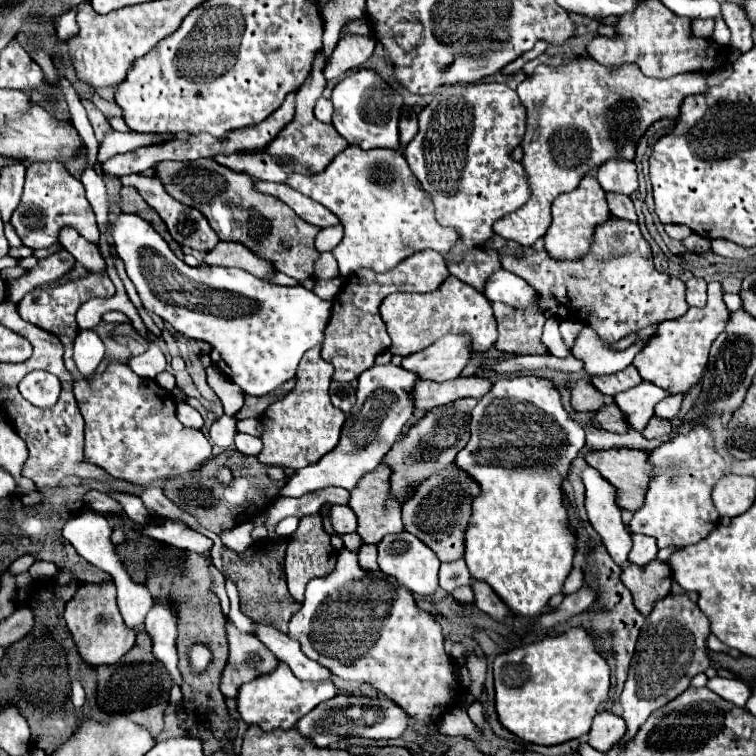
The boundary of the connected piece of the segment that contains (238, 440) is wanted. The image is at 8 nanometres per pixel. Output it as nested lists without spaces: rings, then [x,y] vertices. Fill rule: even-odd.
[[[239,432],[235,436],[235,444],[237,444],[237,450],[247,456],[257,456],[261,452],[261,440],[257,436],[249,436],[249,434]]]

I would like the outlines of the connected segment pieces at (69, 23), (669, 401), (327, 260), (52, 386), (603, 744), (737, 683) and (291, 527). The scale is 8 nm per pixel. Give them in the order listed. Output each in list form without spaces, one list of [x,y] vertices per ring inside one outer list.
[[[75,8],[73,10],[69,10],[69,12],[65,12],[59,20],[57,20],[57,26],[55,26],[55,34],[57,34],[57,38],[61,40],[61,42],[65,42],[67,38],[71,38],[73,34],[77,34],[77,22],[75,22]]]
[[[673,394],[673,396],[663,398],[663,400],[655,406],[655,416],[661,416],[661,418],[667,418],[667,420],[673,420],[673,418],[679,414],[681,402],[683,402],[683,394]]]
[[[321,252],[315,262],[315,278],[327,280],[327,278],[335,278],[337,274],[339,274],[339,268],[337,268],[335,256],[331,252]]]
[[[29,372],[19,382],[19,392],[33,406],[37,406],[37,408],[51,408],[51,406],[55,406],[57,398],[59,398],[61,384],[49,372]]]
[[[599,710],[599,714],[593,718],[591,732],[587,734],[587,742],[599,750],[599,752],[609,752],[623,736],[625,736],[625,720],[613,712]]]
[[[717,676],[717,678],[711,678],[711,680],[707,682],[707,686],[709,686],[715,694],[719,694],[721,698],[733,702],[735,706],[745,706],[745,702],[747,702],[749,696],[751,696],[751,686],[749,686],[745,680],[741,680],[741,678],[729,680],[729,678]]]
[[[289,516],[289,518],[281,520],[281,522],[279,522],[279,526],[277,526],[277,534],[279,534],[279,536],[283,536],[283,538],[289,538],[289,536],[297,530],[299,520],[301,520],[301,518],[295,518],[295,516]]]

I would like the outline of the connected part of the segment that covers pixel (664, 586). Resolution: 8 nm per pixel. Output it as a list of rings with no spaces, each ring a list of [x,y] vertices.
[[[653,560],[647,566],[637,566],[637,564],[627,564],[621,574],[623,584],[631,590],[635,608],[647,616],[655,602],[671,594],[671,570],[667,562]]]

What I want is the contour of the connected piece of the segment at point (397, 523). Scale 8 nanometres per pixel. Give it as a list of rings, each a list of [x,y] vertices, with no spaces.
[[[387,464],[377,466],[377,470],[365,474],[361,482],[351,490],[349,508],[357,516],[357,534],[363,538],[365,544],[379,544],[385,534],[395,534],[403,530],[401,522],[401,498],[391,494],[391,474],[393,470]]]

